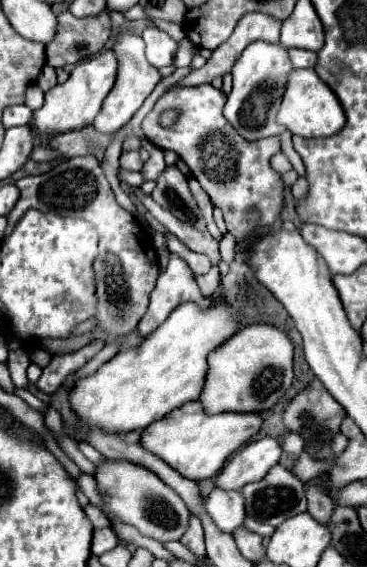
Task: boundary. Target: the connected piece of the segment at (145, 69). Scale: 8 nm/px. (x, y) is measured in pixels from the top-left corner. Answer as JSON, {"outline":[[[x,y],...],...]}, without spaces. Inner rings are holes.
{"outline":[[[120,33],[116,39],[116,45],[114,45],[114,51],[118,57],[118,77],[116,77],[112,91],[104,99],[100,115],[92,123],[92,127],[102,135],[110,135],[110,133],[120,131],[132,119],[132,115],[142,107],[144,99],[154,91],[156,83],[162,79],[160,71],[156,67],[152,67],[144,55],[142,37],[132,35],[132,33]]]}

